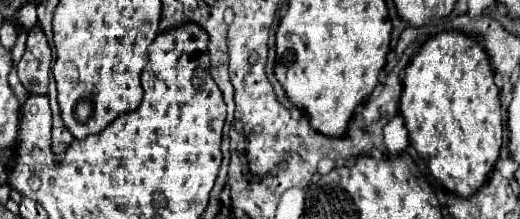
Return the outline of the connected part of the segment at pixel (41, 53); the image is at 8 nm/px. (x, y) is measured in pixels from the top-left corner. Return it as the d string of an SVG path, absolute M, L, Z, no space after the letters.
M36 25L34 31L28 33L24 57L16 65L18 77L30 95L46 95L48 93L50 63L52 63L52 55L50 55L48 41L46 41L42 29Z

